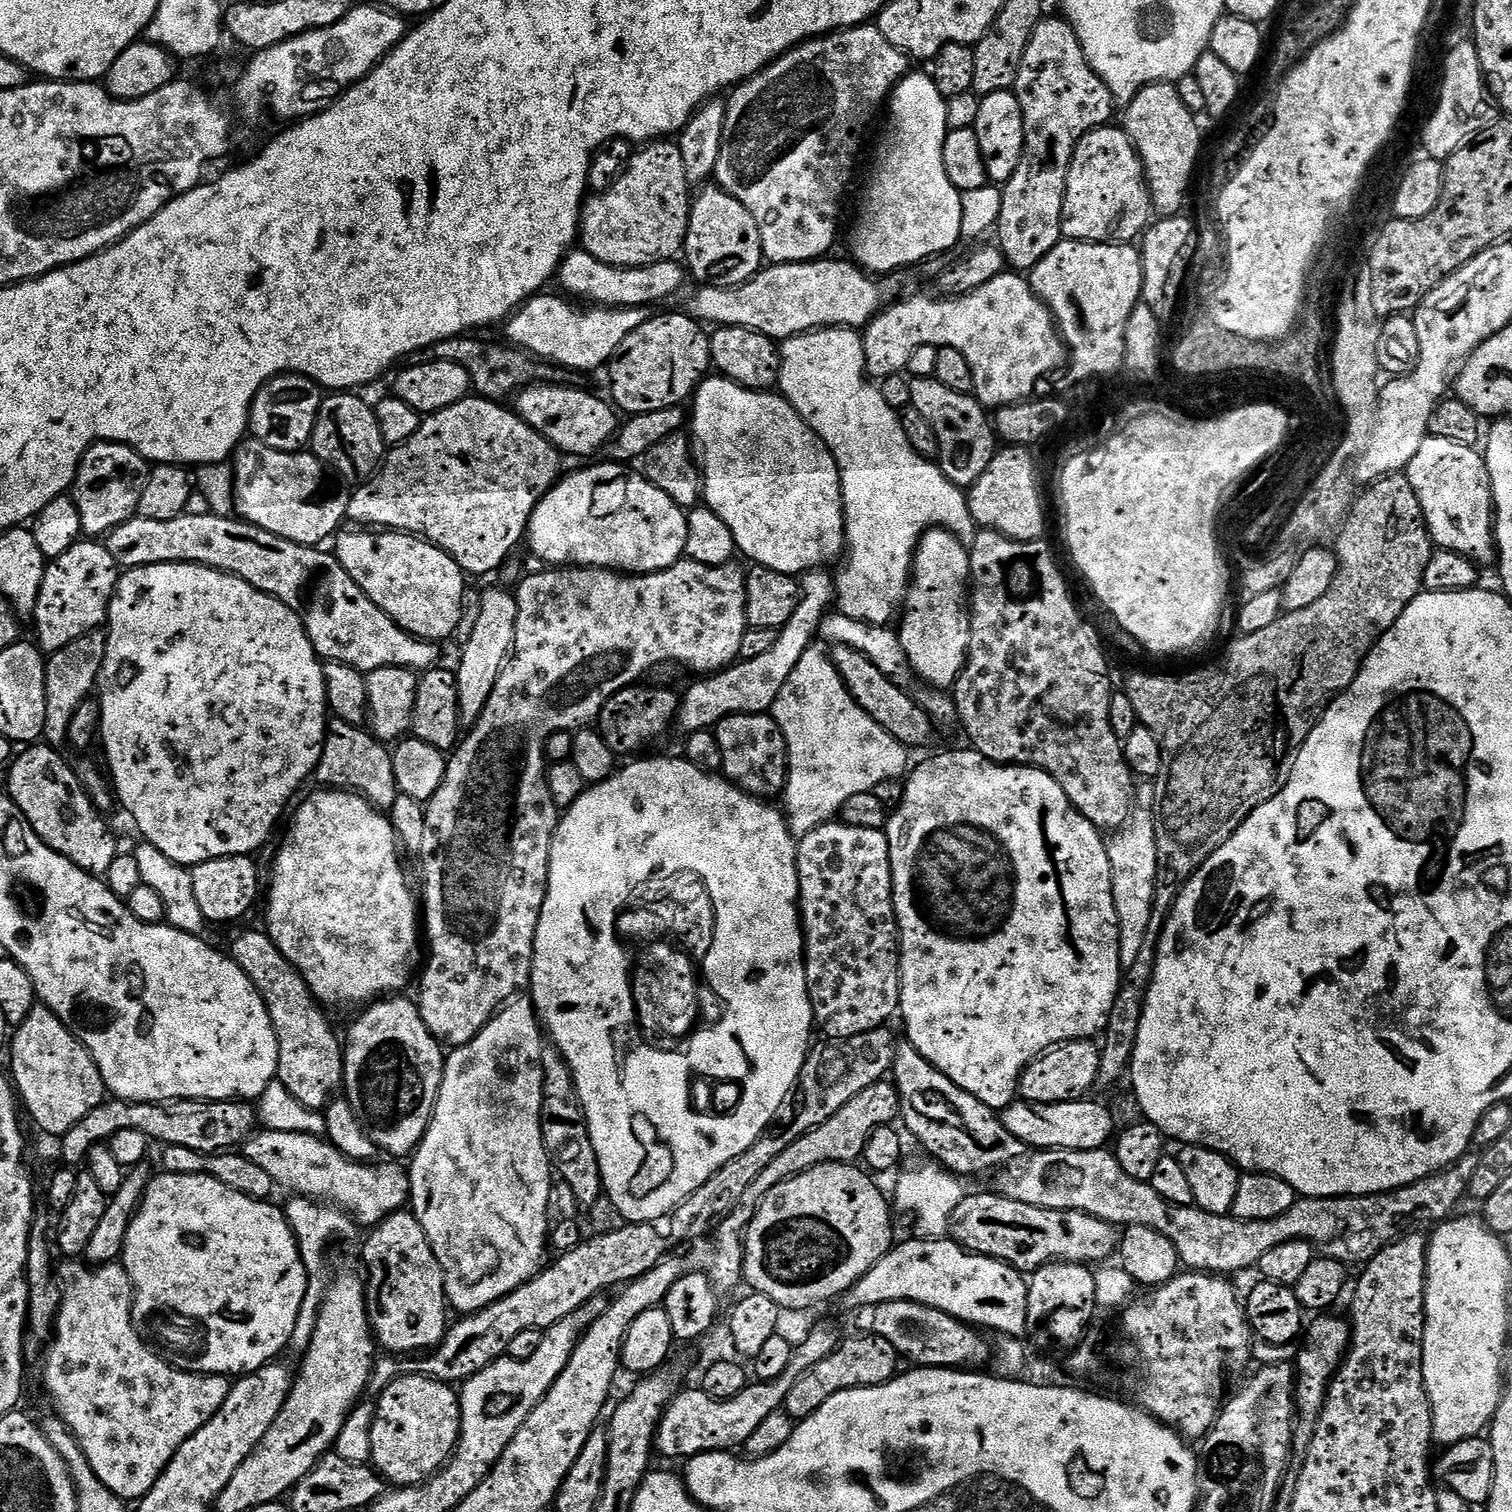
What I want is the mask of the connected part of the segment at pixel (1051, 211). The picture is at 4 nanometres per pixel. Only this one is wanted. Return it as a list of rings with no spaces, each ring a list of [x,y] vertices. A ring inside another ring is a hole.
[[[1059,15],[1051,16],[1038,22],[1026,46],[1026,54],[1022,54],[1022,62],[1016,75],[1014,91],[1024,119],[1024,153],[1014,174],[1003,185],[1002,210],[994,229],[995,235],[1000,235],[998,247],[1004,256],[1005,265],[1020,274],[1027,273],[1035,264],[1042,262],[1042,258],[1060,243],[1060,219],[1066,194],[1066,178],[1076,143],[1088,132],[1105,127],[1111,121],[1108,119],[1112,116],[1112,108],[1114,109],[1114,101],[1106,82],[1102,82],[1102,78],[1098,78],[1096,71],[1088,64],[1068,21]]]

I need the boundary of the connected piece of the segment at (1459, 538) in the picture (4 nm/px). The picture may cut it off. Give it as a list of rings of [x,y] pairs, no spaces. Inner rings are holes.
[[[1429,434],[1422,446],[1418,446],[1418,454],[1414,454],[1414,458],[1408,463],[1406,475],[1410,486],[1414,486],[1414,494],[1422,506],[1424,521],[1428,523],[1428,534],[1436,548],[1462,554],[1477,566],[1497,563],[1492,483],[1483,455],[1476,448],[1462,446],[1462,442],[1450,442],[1450,438],[1438,438]]]

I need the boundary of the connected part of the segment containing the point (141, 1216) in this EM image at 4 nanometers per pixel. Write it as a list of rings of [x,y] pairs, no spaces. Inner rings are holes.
[[[203,1170],[197,1172],[164,1172],[161,1176],[153,1175],[147,1181],[146,1187],[140,1198],[140,1206],[132,1215],[128,1233],[124,1239],[124,1255],[122,1263],[132,1279],[134,1303],[132,1312],[152,1312],[156,1304],[172,1304],[172,1308],[180,1308],[180,1312],[188,1312],[188,1316],[200,1316],[212,1332],[208,1332],[208,1356],[200,1360],[200,1372],[210,1376],[226,1376],[239,1378],[248,1373],[256,1372],[266,1364],[273,1363],[276,1356],[285,1347],[291,1345],[294,1326],[298,1320],[303,1298],[307,1295],[306,1280],[310,1276],[309,1268],[304,1265],[300,1257],[300,1245],[296,1242],[296,1235],[288,1224],[288,1218],[283,1207],[275,1208],[268,1200],[256,1200],[252,1196],[242,1194],[222,1182],[218,1178],[209,1176]]]

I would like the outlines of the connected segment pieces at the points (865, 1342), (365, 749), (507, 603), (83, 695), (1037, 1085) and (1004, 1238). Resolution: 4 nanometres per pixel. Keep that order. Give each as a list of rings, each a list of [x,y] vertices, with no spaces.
[[[875,1334],[868,1336],[852,1336],[841,1339],[834,1351],[829,1356],[822,1358],[814,1366],[810,1366],[794,1386],[790,1386],[790,1394],[786,1394],[783,1411],[792,1417],[793,1421],[805,1420],[810,1414],[814,1414],[834,1394],[845,1392],[851,1388],[873,1388],[879,1384],[887,1384],[897,1375],[896,1367],[902,1363],[899,1352],[886,1342],[886,1338]]]
[[[335,718],[327,721],[324,733],[324,749],[320,755],[320,761],[316,763],[314,780],[317,780],[320,783],[317,785],[320,786],[331,786],[336,790],[351,790],[381,810],[391,809],[394,798],[398,795],[391,751],[381,741],[377,740],[371,731],[355,728]]]
[[[488,588],[480,592],[480,607],[471,621],[472,633],[464,644],[464,653],[460,656],[460,668],[455,669],[458,686],[458,706],[460,718],[465,725],[471,726],[482,714],[494,682],[498,682],[500,669],[504,667],[516,640],[516,598],[504,588]]]
[[[103,631],[87,632],[47,657],[44,665],[46,670],[46,726],[43,739],[57,750],[65,747],[68,739],[68,726],[70,718],[74,716],[74,710],[78,710],[82,701],[89,699],[97,687],[107,641],[107,635]]]
[[[1067,1040],[1037,1056],[1020,1075],[1019,1099],[1035,1104],[1057,1104],[1083,1100],[1100,1080],[1100,1044],[1087,1040]]]
[[[992,1190],[977,1196],[965,1195],[958,1202],[952,1215],[950,1236],[961,1248],[979,1256],[1004,1260],[1011,1268],[1019,1268],[1025,1274],[1053,1262],[1096,1266],[1107,1261],[1107,1256],[1111,1252],[1113,1255],[1118,1248],[1117,1225],[1107,1224],[1102,1218],[1074,1210],[1026,1206],[1026,1202],[1014,1202],[1014,1198],[1006,1198]]]

